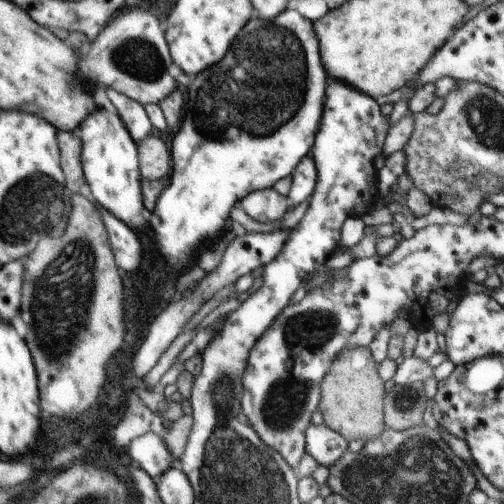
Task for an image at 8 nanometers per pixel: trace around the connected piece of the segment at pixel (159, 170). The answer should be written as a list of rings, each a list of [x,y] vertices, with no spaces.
[[[156,136],[145,139],[139,147],[140,173],[149,181],[160,180],[170,172],[170,152]]]

